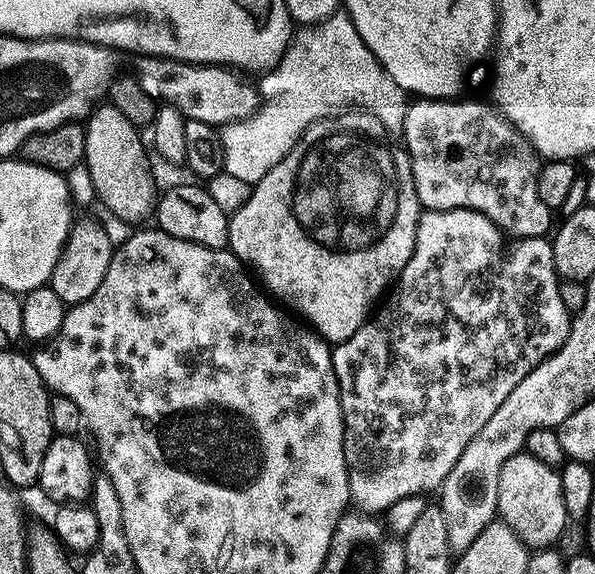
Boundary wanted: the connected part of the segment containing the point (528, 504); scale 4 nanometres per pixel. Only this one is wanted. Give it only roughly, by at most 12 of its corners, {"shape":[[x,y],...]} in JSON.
{"shape":[[513,455],[498,516],[529,547],[569,525],[558,468]]}

